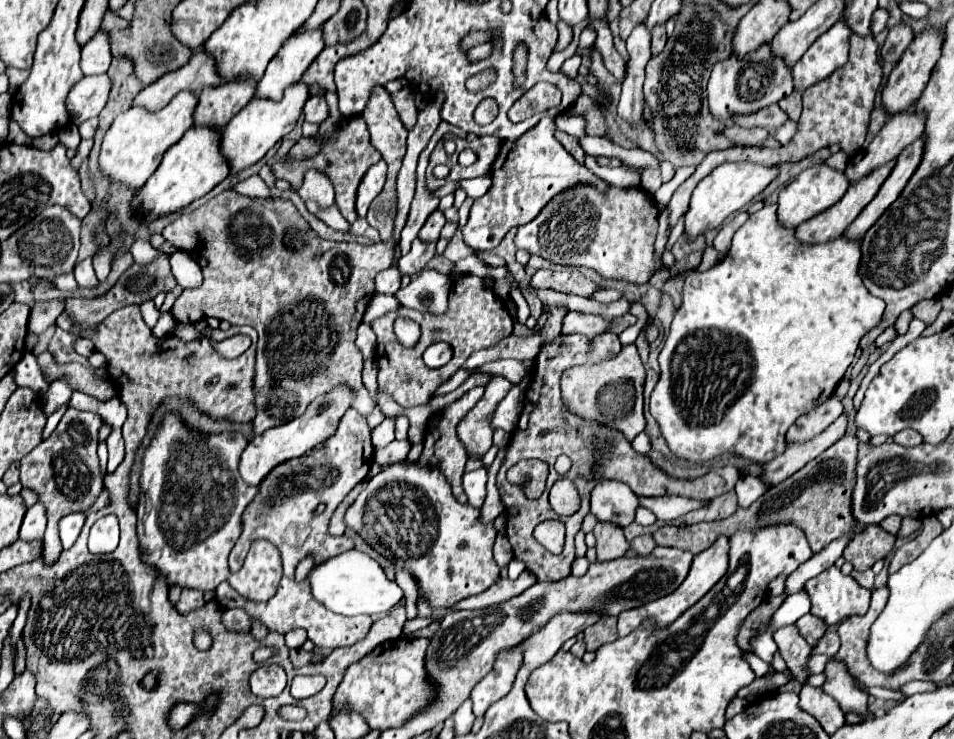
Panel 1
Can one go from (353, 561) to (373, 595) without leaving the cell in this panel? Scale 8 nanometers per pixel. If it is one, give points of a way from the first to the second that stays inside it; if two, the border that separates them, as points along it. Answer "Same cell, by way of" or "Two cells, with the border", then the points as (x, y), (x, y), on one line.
Same cell, by way of (357, 578)

